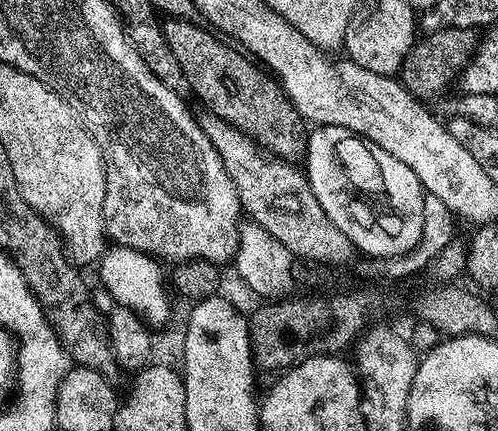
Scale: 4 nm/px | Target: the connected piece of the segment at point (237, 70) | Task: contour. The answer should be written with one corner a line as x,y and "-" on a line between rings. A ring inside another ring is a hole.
169,19
164,22
163,28
171,51
175,51
175,59
179,59
179,67
183,67
183,75
187,79
192,96
197,96
208,112
214,113
231,127
243,131
243,135
252,137
257,142
257,148
266,154
290,163
300,162
304,158
307,152
307,122
299,115
292,101
285,96
275,76
266,72
252,56
246,55
240,48
234,47
205,25

